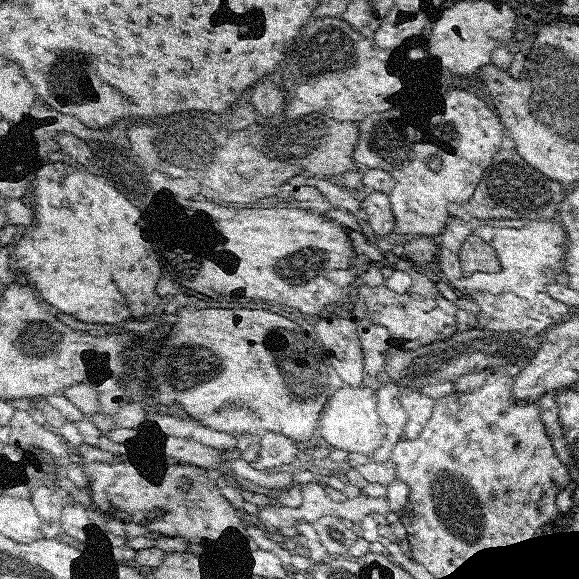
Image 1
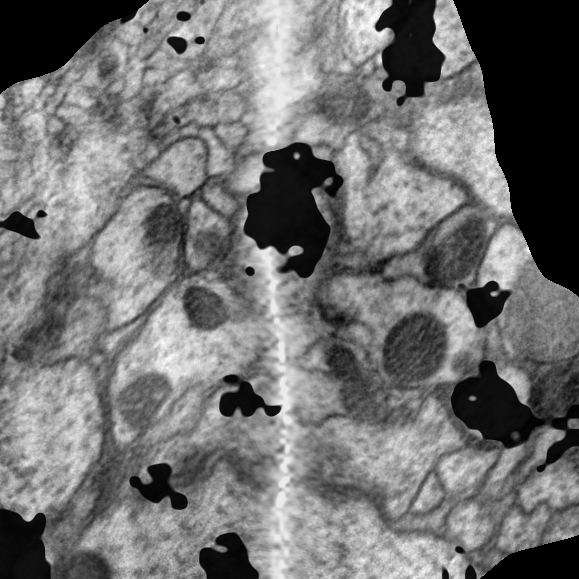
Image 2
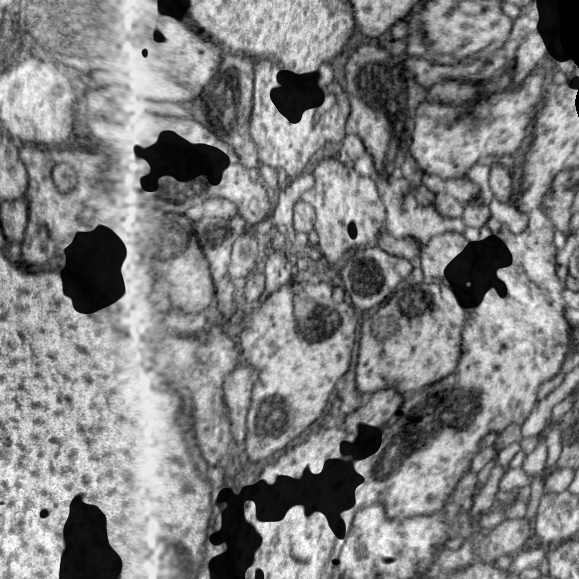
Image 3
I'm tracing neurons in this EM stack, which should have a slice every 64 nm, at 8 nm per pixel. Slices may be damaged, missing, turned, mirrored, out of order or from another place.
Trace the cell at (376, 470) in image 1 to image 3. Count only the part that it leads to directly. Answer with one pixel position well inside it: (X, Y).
(477, 214)

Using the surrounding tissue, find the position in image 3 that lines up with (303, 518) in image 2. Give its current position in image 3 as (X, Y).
(73, 340)

